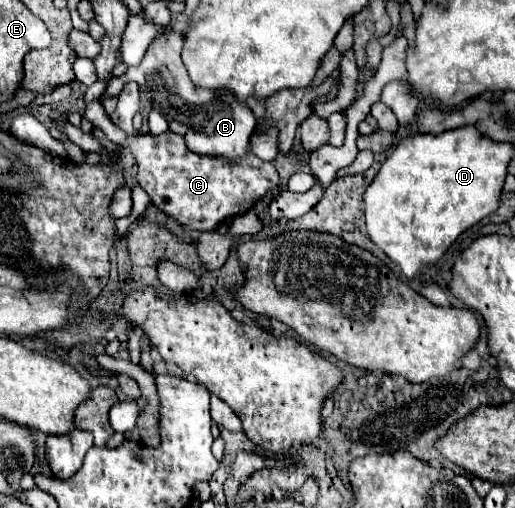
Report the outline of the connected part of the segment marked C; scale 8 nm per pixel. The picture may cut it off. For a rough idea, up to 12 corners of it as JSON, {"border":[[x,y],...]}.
{"border":[[100,99],[86,119],[120,139],[152,203],[196,231],[252,209],[272,163],[192,153],[184,137],[128,137]]}

